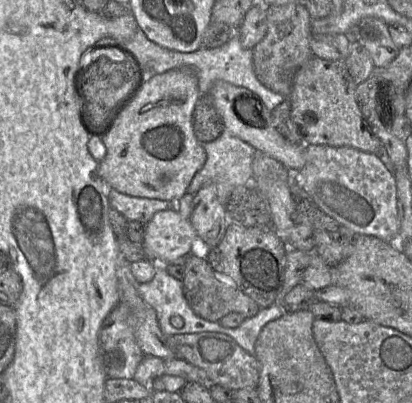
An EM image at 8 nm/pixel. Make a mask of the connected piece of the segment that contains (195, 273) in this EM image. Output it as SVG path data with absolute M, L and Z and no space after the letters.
M197 255L187 256L182 284L184 296L194 313L210 322L220 323L224 316L232 312L240 313L244 319L251 318L261 309L253 299L216 272L205 258Z

